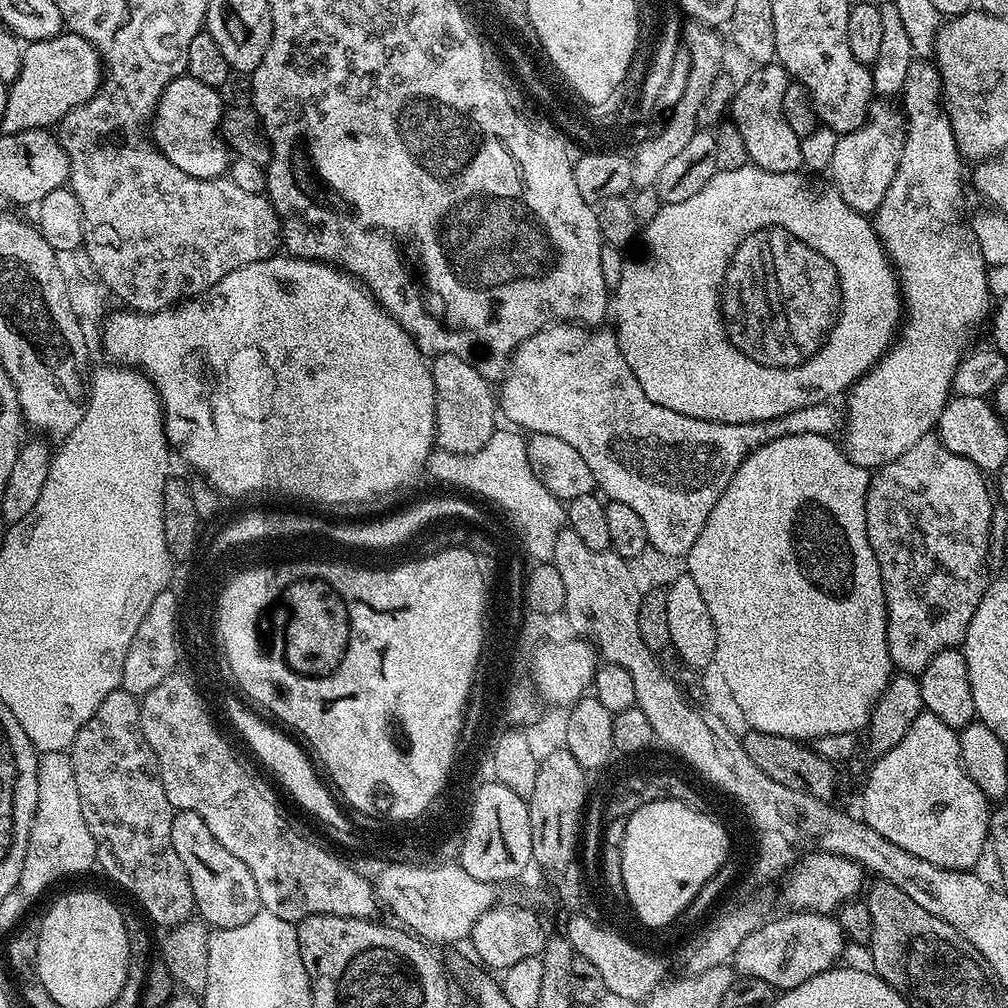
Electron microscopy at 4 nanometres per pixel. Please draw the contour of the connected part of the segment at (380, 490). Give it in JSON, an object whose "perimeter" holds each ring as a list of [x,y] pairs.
{"perimeter":[[[277,254],[259,260],[250,262],[246,266],[238,266],[238,270],[230,270],[222,282],[210,286],[201,296],[194,296],[191,300],[185,300],[175,307],[163,308],[161,312],[133,312],[131,310],[120,310],[112,317],[105,319],[104,324],[104,348],[108,351],[107,358],[112,362],[119,362],[121,365],[131,369],[137,369],[144,373],[151,381],[160,396],[160,405],[164,407],[164,433],[168,439],[169,445],[173,449],[180,448],[180,456],[196,471],[197,477],[207,480],[211,488],[216,489],[221,497],[228,496],[248,496],[251,492],[281,492],[284,496],[297,496],[300,500],[313,500],[316,504],[360,504],[363,500],[372,500],[375,496],[384,496],[387,492],[392,492],[395,488],[400,488],[407,482],[411,476],[416,476],[427,465],[428,458],[434,452],[435,437],[435,383],[432,380],[432,369],[429,361],[426,359],[419,346],[412,340],[412,335],[406,331],[392,317],[385,308],[376,303],[375,296],[356,279],[355,276],[331,265],[321,264],[318,260],[299,260],[297,256],[287,254]]]}

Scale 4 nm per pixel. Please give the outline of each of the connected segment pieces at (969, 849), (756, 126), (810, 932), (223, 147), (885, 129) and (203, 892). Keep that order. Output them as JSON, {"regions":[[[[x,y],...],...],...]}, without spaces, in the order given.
{"regions":[[[[922,711],[914,718],[910,730],[906,730],[902,742],[871,762],[872,769],[864,784],[864,823],[890,838],[894,846],[902,846],[902,850],[910,850],[910,854],[918,854],[918,858],[926,858],[926,862],[934,862],[934,866],[959,872],[975,869],[990,840],[990,801],[962,766],[957,729],[946,726],[942,718]]],[[[778,63],[762,64],[751,69],[745,80],[742,80],[736,99],[736,107],[730,110],[730,120],[742,130],[742,139],[746,142],[746,154],[749,161],[762,170],[778,174],[800,172],[802,150],[800,137],[790,130],[786,114],[782,114],[782,94],[790,82],[787,70]]],[[[792,910],[789,916],[777,920],[765,919],[754,934],[749,934],[738,946],[734,957],[734,968],[740,976],[762,978],[777,990],[787,990],[802,986],[810,978],[837,967],[840,955],[844,952],[846,937],[839,919],[823,912],[802,912]]],[[[188,75],[174,78],[162,94],[156,114],[150,121],[150,135],[178,170],[199,180],[215,180],[223,177],[230,167],[230,149],[220,135],[220,118],[226,101],[215,88],[205,86]]],[[[876,102],[869,110],[865,124],[858,130],[841,135],[838,147],[834,150],[830,180],[851,208],[865,214],[875,214],[882,206],[886,190],[890,190],[890,182],[894,182],[894,174],[902,158],[905,131],[903,115],[888,104]]],[[[177,811],[170,826],[170,842],[174,842],[174,854],[182,858],[182,866],[186,866],[186,878],[190,878],[190,890],[194,894],[195,911],[199,919],[213,929],[243,926],[254,918],[254,914],[262,911],[258,898],[258,886],[254,886],[254,877],[245,864],[214,834],[210,834],[210,826],[202,822],[202,818],[193,812]]]]}

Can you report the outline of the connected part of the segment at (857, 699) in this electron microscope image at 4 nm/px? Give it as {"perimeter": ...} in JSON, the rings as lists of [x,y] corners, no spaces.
{"perimeter":[[[807,432],[806,434],[794,434],[793,436],[767,440],[765,444],[758,446],[750,455],[744,457],[744,461],[740,463],[738,470],[734,474],[734,478],[730,478],[730,486],[726,486],[722,498],[718,498],[714,510],[710,510],[710,518],[706,518],[706,526],[702,526],[702,534],[698,534],[698,542],[694,542],[694,546],[688,551],[686,557],[686,563],[688,563],[688,568],[686,568],[687,575],[694,578],[703,600],[706,601],[706,610],[710,610],[710,618],[714,618],[714,630],[716,631],[715,671],[720,671],[720,676],[724,679],[724,684],[728,687],[728,692],[732,695],[732,700],[736,703],[737,710],[752,723],[749,725],[757,732],[778,734],[779,736],[785,736],[791,740],[799,740],[801,742],[811,742],[826,734],[859,733],[867,725],[868,719],[872,717],[873,706],[878,702],[880,695],[886,690],[888,681],[894,675],[890,650],[888,649],[888,608],[884,604],[884,583],[880,577],[880,567],[874,558],[874,550],[870,546],[870,538],[866,534],[866,494],[868,493],[869,479],[869,469],[850,462],[850,458],[844,453],[843,447],[833,437]]]}

